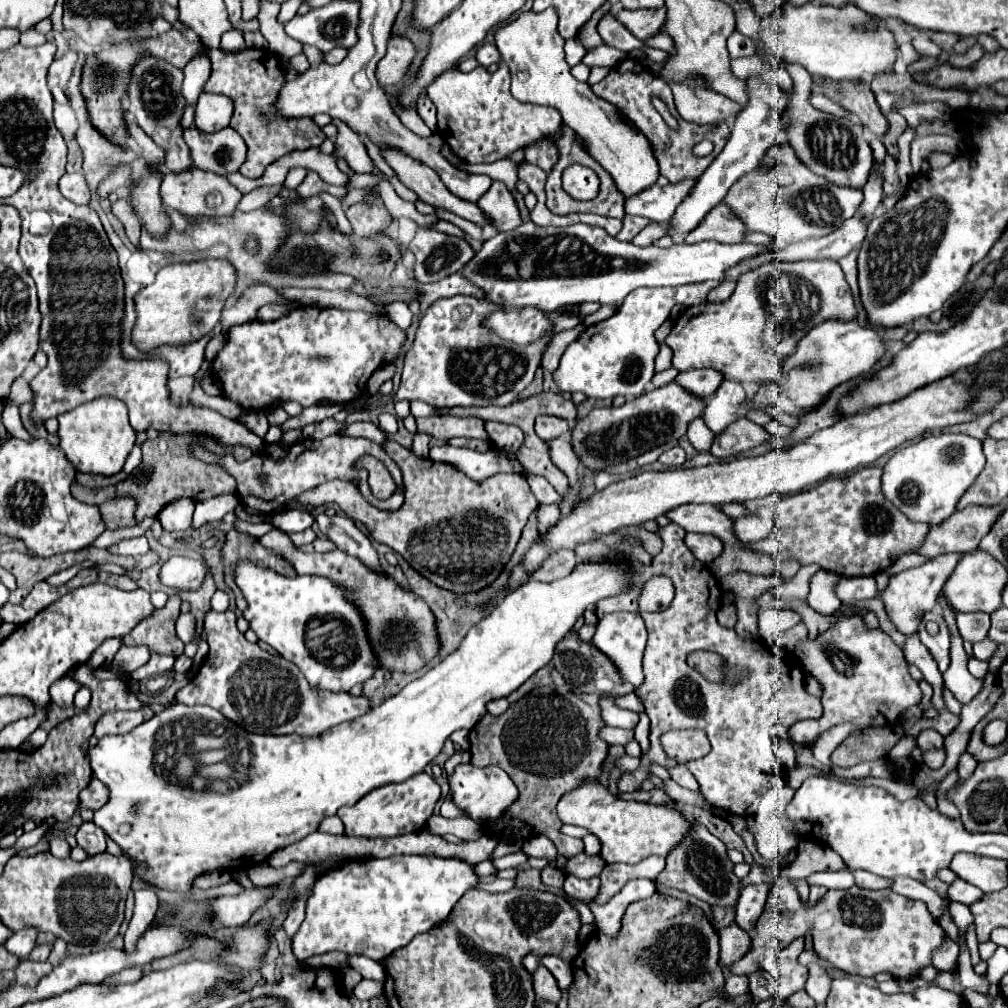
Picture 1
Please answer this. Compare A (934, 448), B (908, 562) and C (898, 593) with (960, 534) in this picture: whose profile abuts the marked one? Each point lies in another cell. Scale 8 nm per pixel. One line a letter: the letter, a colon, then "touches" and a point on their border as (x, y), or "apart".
A: touches (943, 521)
B: touches (923, 554)
C: touches (947, 553)

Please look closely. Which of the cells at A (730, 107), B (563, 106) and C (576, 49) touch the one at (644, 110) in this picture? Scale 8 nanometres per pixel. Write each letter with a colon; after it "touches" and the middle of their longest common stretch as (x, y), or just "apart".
A: touches (687, 120)
B: touches (630, 123)
C: apart

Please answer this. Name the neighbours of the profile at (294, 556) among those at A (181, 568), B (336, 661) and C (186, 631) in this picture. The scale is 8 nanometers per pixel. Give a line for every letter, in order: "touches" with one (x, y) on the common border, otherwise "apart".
A: apart
B: touches (356, 607)
C: apart

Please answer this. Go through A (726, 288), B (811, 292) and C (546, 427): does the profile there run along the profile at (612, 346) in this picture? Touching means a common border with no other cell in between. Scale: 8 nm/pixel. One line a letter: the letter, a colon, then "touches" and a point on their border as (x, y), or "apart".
A: touches (712, 289)
B: touches (696, 304)
C: apart

